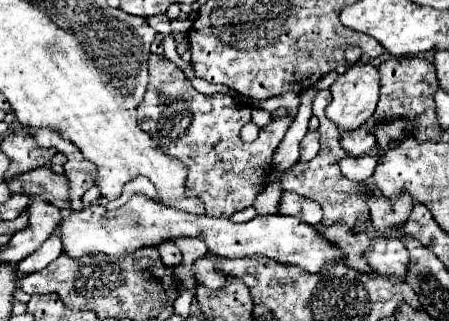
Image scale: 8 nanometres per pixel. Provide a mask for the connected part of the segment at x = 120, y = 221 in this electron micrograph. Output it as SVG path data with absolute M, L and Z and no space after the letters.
M141 194L131 196L131 200L117 210L107 210L99 204L93 204L81 212L69 212L69 216L59 222L59 228L63 252L71 258L81 258L95 252L123 256L143 246L157 246L163 240L191 236L201 238L209 246L209 252L221 258L267 256L283 264L301 266L307 272L321 272L325 266L345 260L345 254L325 236L319 236L319 232L315 232L315 226L305 224L303 220L295 220L293 216L257 216L251 222L235 224L231 220L215 220L209 216L179 212Z

